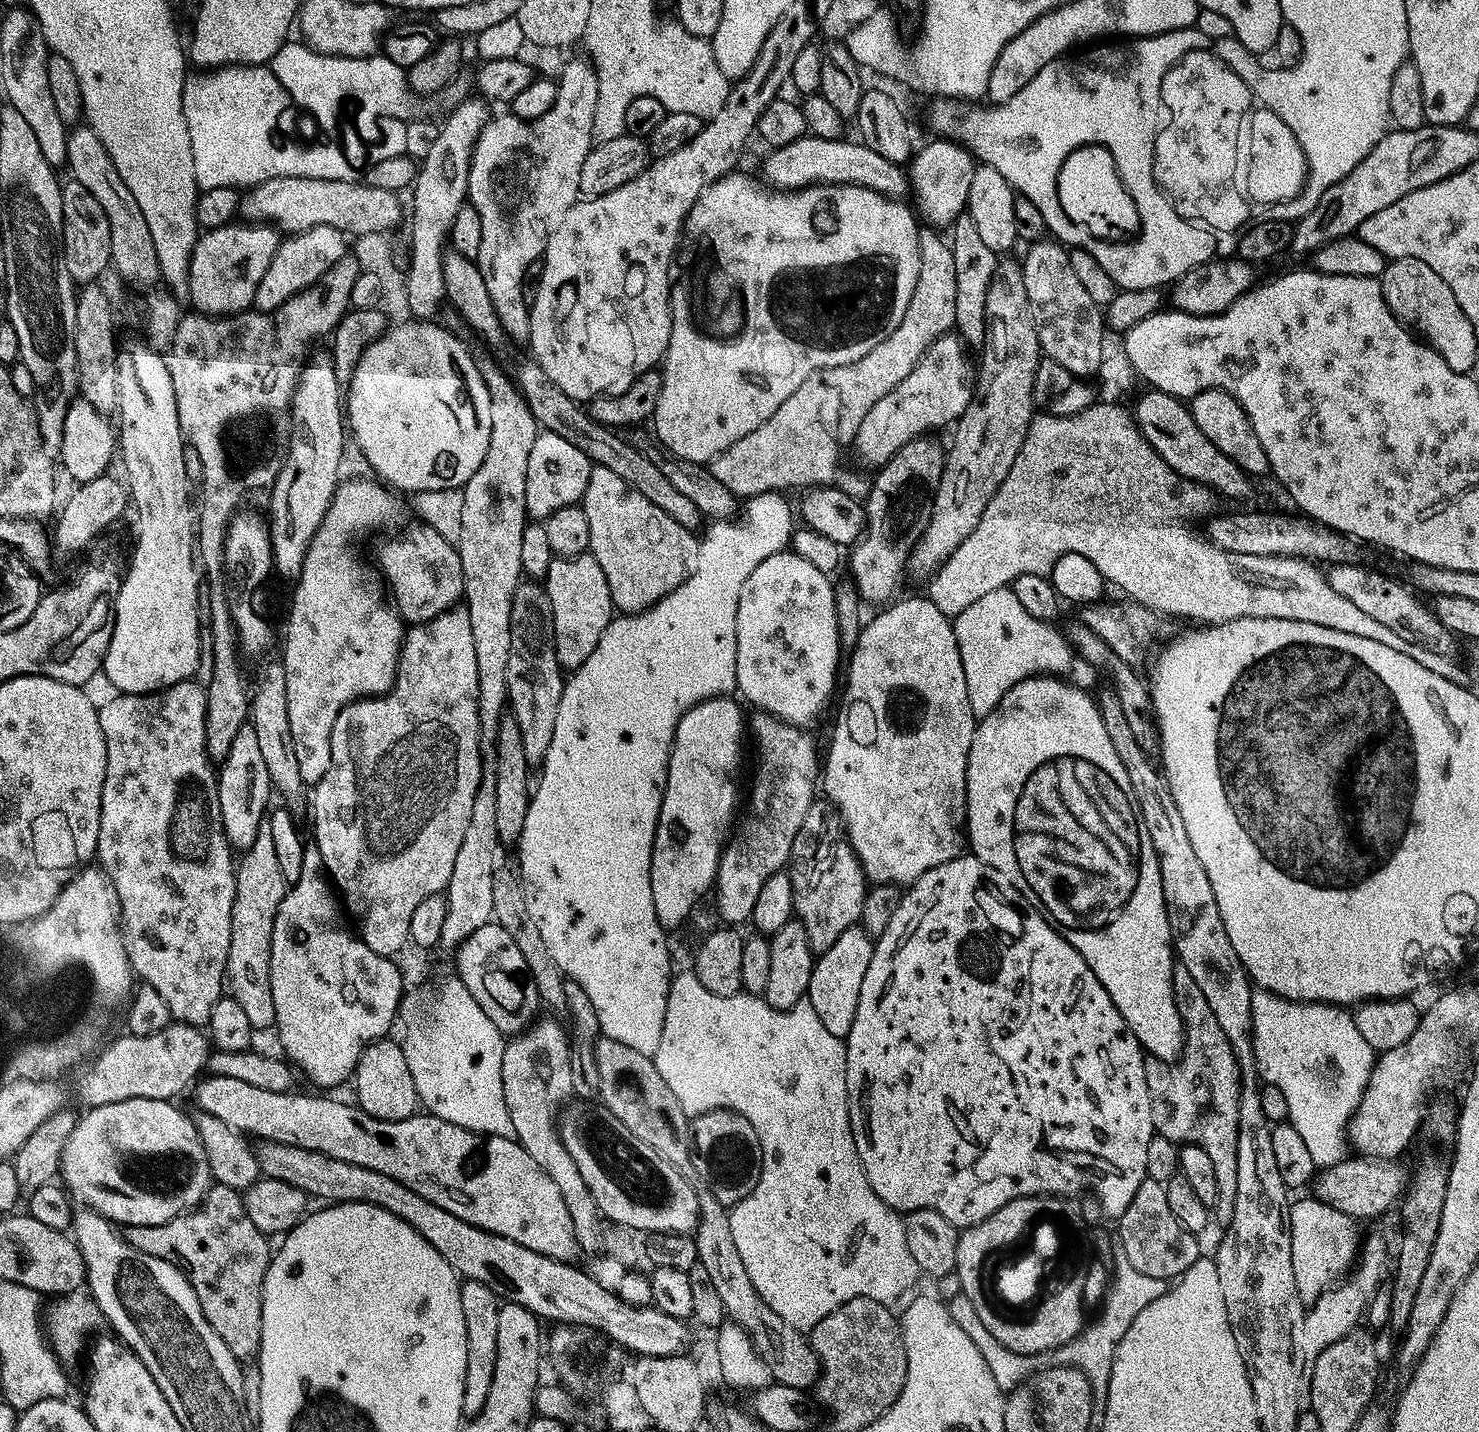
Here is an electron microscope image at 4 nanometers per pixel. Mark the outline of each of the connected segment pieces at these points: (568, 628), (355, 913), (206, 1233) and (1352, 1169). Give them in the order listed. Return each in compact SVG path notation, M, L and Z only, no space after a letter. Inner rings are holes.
M590 554L555 557L544 577L544 585L554 612L555 654L561 669L574 670L598 646L602 632L614 618L614 605L606 576Z
M455 606L440 613L432 621L409 627L404 633L400 650L400 665L396 668L396 679L392 688L383 696L361 698L340 709L330 734L330 754L324 777L311 789L312 828L316 831L314 846L322 854L324 871L330 877L335 891L342 897L342 904L354 919L360 923L358 935L361 940L378 954L392 958L403 944L409 943L410 917L422 898L443 893L454 871L458 850L470 822L470 810L474 810L474 798L478 794L482 775L480 754L480 707L478 706L478 657L474 654L474 630L470 626L467 607Z
M213 1183L195 1208L174 1217L170 1222L125 1227L122 1235L127 1244L134 1246L134 1250L142 1250L142 1254L154 1254L154 1258L162 1258L184 1271L184 1277L190 1286L194 1286L194 1294L198 1294L206 1322L210 1322L210 1326L214 1326L214 1334L218 1334L218 1338L230 1346L230 1354L234 1354L241 1362L252 1362L259 1357L262 1342L262 1286L270 1259L270 1240L262 1230L258 1230L258 1226L254 1226L254 1222L250 1222L244 1208L244 1197L237 1189Z
M1345 1158L1328 1168L1321 1168L1314 1177L1315 1199L1321 1200L1324 1204L1334 1206L1334 1210L1342 1210L1347 1216L1361 1218L1360 1216L1380 1216L1392 1203L1403 1197L1410 1179L1409 1169L1400 1165L1399 1159L1394 1160L1373 1160L1371 1158Z

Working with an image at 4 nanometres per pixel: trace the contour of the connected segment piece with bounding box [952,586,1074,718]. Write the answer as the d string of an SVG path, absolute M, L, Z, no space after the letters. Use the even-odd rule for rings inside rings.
M1005 586L998 590L990 590L990 594L985 594L978 598L978 602L970 602L962 614L954 617L952 629L958 642L958 654L962 658L962 670L966 670L966 694L970 694L970 710L977 718L990 714L998 702L1018 682L1022 682L1031 676L1043 676L1051 674L1057 678L1063 677L1064 672L1072 668L1074 661L1074 649L1066 639L1063 631L1056 629L1055 623L1047 620L1039 620L1029 613L1018 602L1017 595L1011 587Z

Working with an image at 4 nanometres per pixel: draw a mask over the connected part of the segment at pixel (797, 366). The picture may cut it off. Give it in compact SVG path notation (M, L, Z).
M741 170L727 172L718 178L702 194L690 214L684 219L683 235L686 237L688 253L684 260L684 277L672 289L672 329L670 342L662 361L662 394L658 394L658 406L650 424L656 427L656 436L665 444L667 451L678 460L689 460L707 465L725 452L734 442L746 438L750 430L758 430L766 418L802 386L810 374L825 368L837 368L853 364L874 350L884 339L894 334L902 322L911 296L916 289L920 273L920 229L917 217L899 199L884 196L857 184L812 184L795 191L781 190L769 186L763 179L755 180Z

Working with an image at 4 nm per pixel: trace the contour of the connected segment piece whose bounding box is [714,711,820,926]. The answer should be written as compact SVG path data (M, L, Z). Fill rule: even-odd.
M757 711L755 715L756 717L753 720L751 717L750 720L750 738L754 740L756 754L752 788L749 796L747 793L742 815L724 845L714 885L716 912L724 919L721 921L728 926L740 926L743 920L745 923L751 917L754 902L758 902L758 894L766 878L770 878L770 874L781 871L787 865L794 846L794 838L798 834L798 826L802 826L806 810L810 810L810 806L814 803L814 786L816 784L817 787L820 772L820 754L817 754L816 744L808 730L795 724L787 724L785 720L769 716L766 712Z

